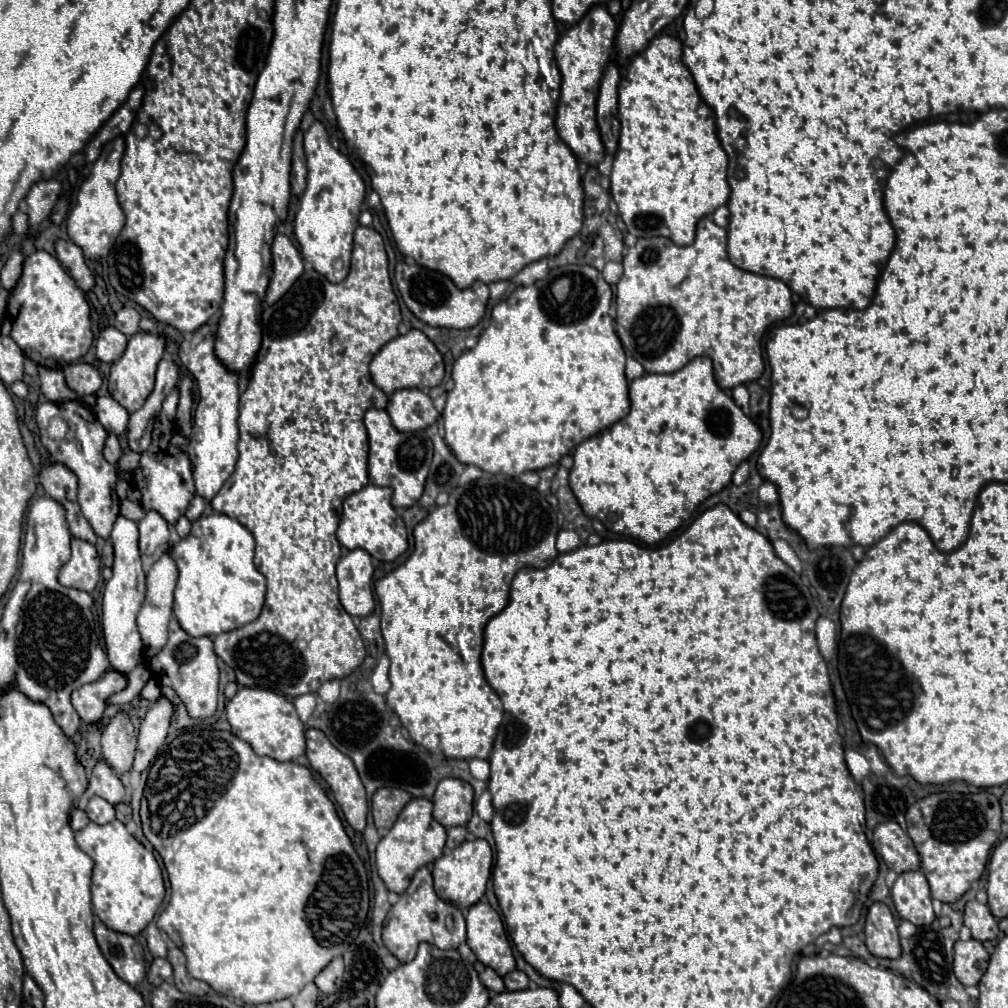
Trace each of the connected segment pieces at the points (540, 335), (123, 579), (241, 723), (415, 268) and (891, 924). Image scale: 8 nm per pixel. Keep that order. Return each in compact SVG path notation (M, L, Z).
M568 264L564 268L564 278L556 278L560 284L566 282L570 286L566 286L566 298L556 298L554 288L550 288L550 280L544 284L532 284L532 286L520 286L516 288L506 300L500 300L494 308L492 308L492 322L490 326L480 334L478 346L472 350L466 350L454 364L452 370L452 378L454 378L454 388L448 392L446 398L446 408L442 412L442 424L444 424L444 440L448 442L448 446L454 450L454 454L458 456L458 460L462 464L474 464L478 468L482 468L484 472L490 474L508 474L508 476L520 476L522 472L528 470L542 470L546 466L556 464L562 456L570 454L572 448L576 448L582 440L586 440L588 436L594 436L598 432L602 432L604 428L612 426L616 420L622 420L628 412L630 412L630 398L628 398L628 380L626 380L626 372L624 372L624 364L626 364L626 354L622 348L622 342L618 340L618 334L614 332L614 320L610 318L608 310L612 304L612 288L608 286L608 282L600 276L600 272L592 266L578 266L578 264Z
M118 516L110 540L114 544L114 566L112 566L114 576L106 582L106 590L104 590L102 630L104 630L106 654L110 666L122 674L128 674L132 670L132 662L142 662L142 650L144 650L144 642L136 626L136 614L144 602L144 592L146 592L146 584L144 584L146 574L142 570L140 550L138 550L138 524L124 516Z
M240 688L236 696L228 700L226 716L232 726L232 734L246 740L258 756L270 756L274 760L288 762L306 752L306 726L286 696L262 688Z
M400 262L396 266L396 286L402 294L402 300L412 310L412 314L430 324L430 326L442 326L442 328L472 328L480 322L480 318L486 312L486 304L490 298L488 286L484 282L474 282L472 286L460 290L448 276L436 270L428 270L418 264L406 264Z
M876 902L870 906L864 934L866 934L866 946L874 956L898 958L902 954L898 926L886 904Z

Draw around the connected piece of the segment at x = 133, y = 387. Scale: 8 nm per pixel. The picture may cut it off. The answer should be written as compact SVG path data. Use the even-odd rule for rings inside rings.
M138 332L128 340L126 352L120 356L120 360L114 362L112 370L110 370L110 380L108 380L108 388L114 400L118 400L128 412L134 412L136 408L140 408L140 404L144 404L144 400L150 396L152 388L154 388L154 374L156 374L156 366L164 356L164 348L166 348L166 338L162 334L150 334L150 332Z

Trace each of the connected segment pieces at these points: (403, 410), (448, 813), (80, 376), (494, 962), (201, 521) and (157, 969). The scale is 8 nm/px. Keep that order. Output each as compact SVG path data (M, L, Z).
M418 388L394 392L388 400L386 412L398 432L424 430L438 420L432 398Z
M444 778L434 794L434 818L444 826L466 826L474 810L474 790L460 778Z
M78 362L78 364L68 364L64 368L66 374L66 384L70 390L74 390L78 396L88 396L88 394L96 394L102 386L102 378L100 372L96 368L92 368L90 364Z
M476 902L466 914L468 946L476 958L500 976L514 970L516 962L498 912L488 902Z
M208 514L192 522L188 538L178 540L172 548L172 558L178 564L180 576L174 590L174 616L190 636L214 636L228 630L236 630L256 620L264 606L266 578L256 570L254 558L254 536L238 520L226 514Z
M154 958L154 962L150 964L148 970L148 982L152 986L160 986L166 980L172 980L174 972L172 972L172 964L166 958Z

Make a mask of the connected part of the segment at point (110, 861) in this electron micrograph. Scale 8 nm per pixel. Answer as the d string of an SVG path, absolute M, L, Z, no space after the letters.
M114 820L112 824L98 826L90 822L84 830L76 832L76 842L78 846L94 860L94 872L92 872L92 912L114 932L128 934L128 936L138 936L144 932L144 928L150 924L154 918L156 910L160 908L164 900L164 880L160 866L150 850L146 850L128 830L120 820Z

